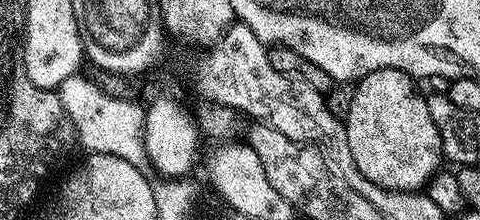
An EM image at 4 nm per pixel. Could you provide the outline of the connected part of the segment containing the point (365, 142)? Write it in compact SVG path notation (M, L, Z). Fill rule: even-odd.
M396 68L373 70L355 84L353 106L349 106L345 121L349 150L353 150L353 162L357 162L357 170L361 170L361 174L365 174L369 182L377 182L377 186L394 192L414 192L422 189L427 181L440 171L439 160L444 159L441 134L437 134L437 126L433 126L427 96L419 93L415 84L416 81L412 77Z

